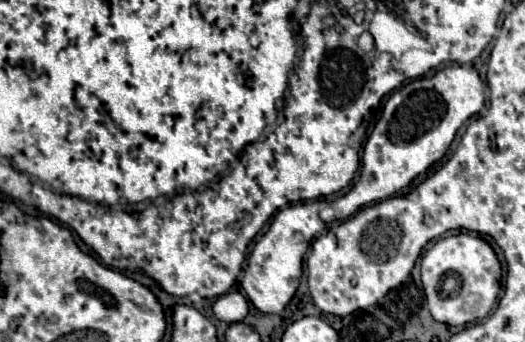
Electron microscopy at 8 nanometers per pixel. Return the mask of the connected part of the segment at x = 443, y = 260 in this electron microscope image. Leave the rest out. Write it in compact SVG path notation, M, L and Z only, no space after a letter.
M460 233L438 240L422 256L422 286L430 314L446 326L464 326L488 316L500 292L500 262L486 240L469 233Z

